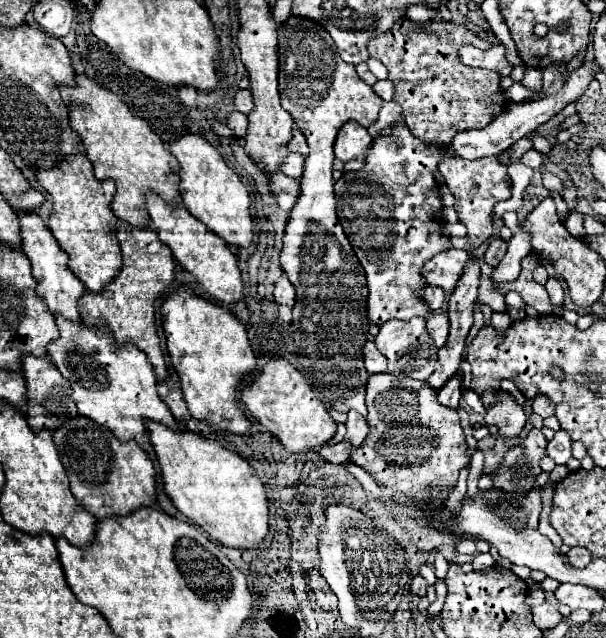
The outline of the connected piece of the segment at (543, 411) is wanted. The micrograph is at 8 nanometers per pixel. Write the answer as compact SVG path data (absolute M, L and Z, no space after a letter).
M536 395L534 401L532 401L532 411L540 417L548 417L548 415L554 415L554 403L544 397L544 395Z

